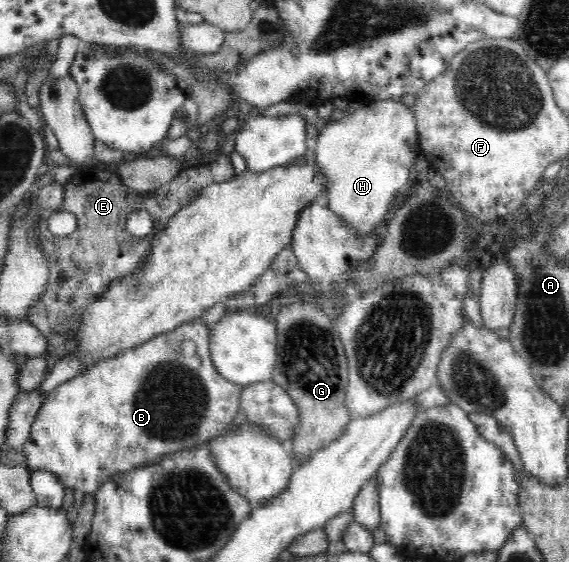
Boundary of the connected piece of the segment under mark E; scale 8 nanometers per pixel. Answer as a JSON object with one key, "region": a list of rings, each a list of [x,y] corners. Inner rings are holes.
{"region":[[[221,153],[221,155],[218,157],[216,162],[214,163],[206,163],[205,165],[198,165],[194,168],[190,168],[185,166],[184,169],[180,172],[179,176],[176,176],[176,179],[172,180],[167,186],[161,187],[158,192],[154,193],[146,193],[146,194],[138,194],[132,190],[127,190],[125,188],[125,185],[121,182],[121,179],[116,174],[116,172],[110,171],[107,167],[104,165],[99,165],[97,167],[90,167],[87,169],[81,169],[77,173],[75,173],[66,184],[64,184],[64,196],[62,198],[62,202],[59,205],[58,211],[65,210],[66,212],[73,212],[76,216],[76,230],[71,233],[68,236],[54,236],[54,234],[50,233],[48,231],[48,218],[50,216],[51,211],[42,211],[39,215],[39,218],[36,220],[35,224],[35,230],[36,235],[38,237],[38,247],[44,251],[44,255],[46,255],[46,259],[48,259],[48,268],[50,269],[50,276],[48,278],[48,288],[42,292],[42,296],[32,306],[30,306],[30,311],[27,313],[27,316],[24,318],[24,320],[32,323],[43,335],[48,339],[48,348],[46,348],[46,352],[44,352],[44,355],[46,355],[46,361],[48,361],[48,366],[52,369],[54,364],[60,360],[60,358],[64,358],[66,354],[69,353],[69,349],[64,346],[52,346],[49,344],[49,338],[47,336],[52,332],[52,328],[56,326],[56,304],[58,304],[58,317],[59,320],[63,320],[62,323],[66,325],[66,329],[70,329],[70,331],[74,331],[75,334],[78,334],[78,328],[80,328],[80,320],[83,319],[83,315],[86,313],[88,304],[92,304],[94,300],[98,299],[106,290],[108,290],[108,286],[110,286],[110,283],[114,280],[118,280],[120,278],[124,278],[125,276],[130,276],[130,274],[134,274],[134,272],[138,272],[138,268],[141,268],[142,264],[146,262],[146,254],[150,254],[150,242],[152,242],[152,238],[154,238],[155,234],[158,234],[159,232],[162,232],[167,225],[167,222],[178,212],[179,210],[182,210],[189,202],[192,202],[201,192],[202,189],[205,186],[211,185],[212,183],[222,183],[226,182],[228,180],[232,180],[235,175],[234,166],[232,166],[232,162],[230,161],[230,156],[226,155],[225,153]],[[134,210],[147,210],[148,213],[152,216],[153,220],[153,229],[151,232],[144,236],[144,237],[133,237],[130,235],[128,231],[126,231],[126,218],[128,218],[128,214],[130,212],[134,212]]]}

